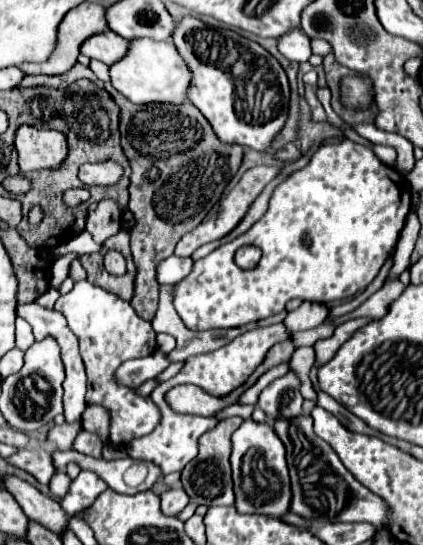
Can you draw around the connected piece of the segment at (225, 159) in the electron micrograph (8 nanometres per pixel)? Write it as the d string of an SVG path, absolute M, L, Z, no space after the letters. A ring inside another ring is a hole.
M76 63L64 75L26 75L20 87L56 87L64 89L76 79L90 79L112 95L120 107L120 135L122 149L130 161L130 203L128 209L134 213L134 227L130 229L132 257L136 263L134 297L130 303L134 311L150 321L158 307L158 283L156 265L174 253L176 243L198 223L204 221L208 211L224 193L230 179L236 175L244 149L240 145L224 143L216 137L206 117L192 103L148 103L136 105L120 95L110 83L98 81L90 67Z

